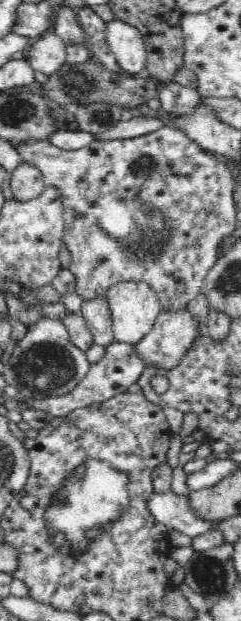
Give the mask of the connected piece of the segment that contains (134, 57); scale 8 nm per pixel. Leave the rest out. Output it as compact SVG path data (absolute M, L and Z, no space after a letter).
M116 18L107 23L105 29L111 52L117 58L125 75L145 74L148 54L138 29Z

